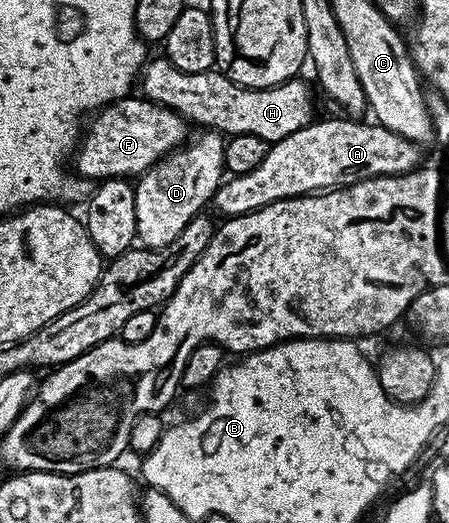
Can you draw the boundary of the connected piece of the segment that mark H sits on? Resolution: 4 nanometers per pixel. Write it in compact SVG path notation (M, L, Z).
M167 58L159 59L149 59L142 69L143 95L147 99L153 100L155 104L161 104L174 110L179 116L184 117L185 121L191 122L193 125L195 125L194 123L201 124L201 129L215 130L228 136L254 134L263 140L275 142L294 134L294 130L302 130L314 119L312 92L300 81L300 78L276 84L273 88L243 88L242 85L235 84L229 76L225 76L219 70L190 74L186 70L178 70L178 66L174 66Z

